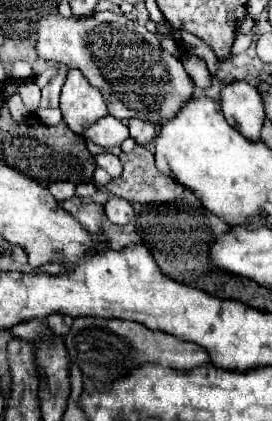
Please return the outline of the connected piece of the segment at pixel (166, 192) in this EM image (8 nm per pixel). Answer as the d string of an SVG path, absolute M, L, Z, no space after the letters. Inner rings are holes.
M135 146L133 152L129 152L129 154L121 152L119 160L123 164L123 174L119 178L113 178L107 186L95 184L97 190L115 194L119 198L125 198L131 204L135 204L135 202L141 202L141 204L147 204L147 202L173 202L173 200L177 200L177 198L183 196L183 186L179 182L175 182L171 176L167 176L167 174L163 174L163 172L157 170L155 158L149 152L149 148Z

